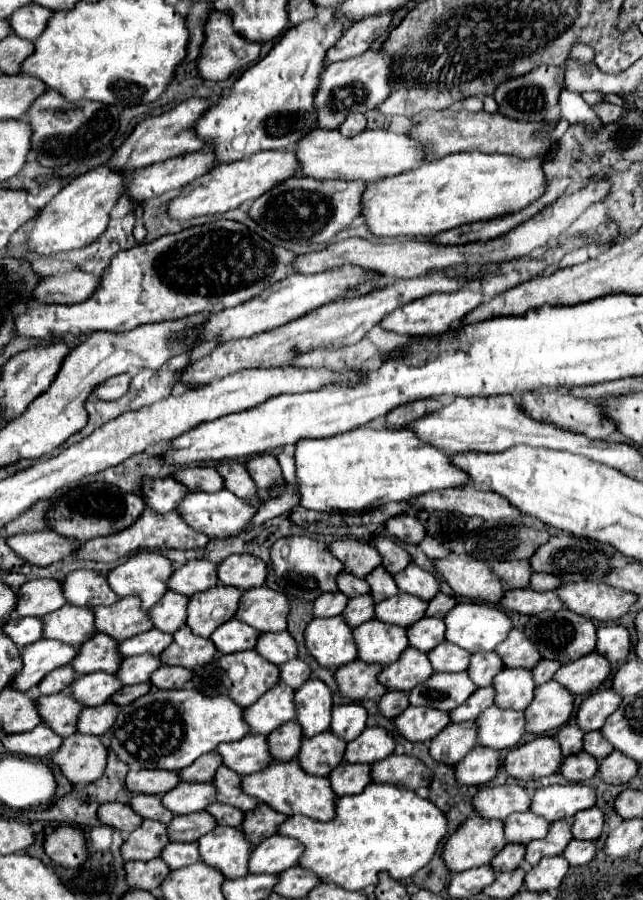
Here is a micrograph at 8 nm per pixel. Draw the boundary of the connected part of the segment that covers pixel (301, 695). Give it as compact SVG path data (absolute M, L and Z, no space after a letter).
M306 681L294 695L294 703L298 707L298 723L302 723L304 737L314 737L330 729L332 719L332 689L320 681Z

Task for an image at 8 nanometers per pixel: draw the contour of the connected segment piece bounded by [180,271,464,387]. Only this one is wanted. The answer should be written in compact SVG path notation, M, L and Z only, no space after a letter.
M434 271L430 275L416 277L416 279L396 279L396 281L388 283L384 289L382 287L374 289L368 295L326 303L326 305L316 307L314 311L286 323L284 327L276 327L276 329L270 329L266 333L252 335L252 337L246 337L246 339L236 339L236 341L230 341L230 343L222 343L222 347L216 347L210 355L194 361L194 365L188 367L188 371L184 371L184 375L180 377L180 383L184 387L188 387L188 385L200 387L200 385L206 385L214 379L232 375L234 371L254 369L254 367L256 369L258 367L268 369L268 367L288 365L296 355L300 355L304 351L310 351L310 349L316 349L316 347L352 345L352 343L360 341L388 313L402 307L404 303L410 303L410 301L414 301L418 297L424 297L424 295L430 295L430 293L458 291L458 289L462 289L462 285L464 285L464 281L446 279L440 271Z

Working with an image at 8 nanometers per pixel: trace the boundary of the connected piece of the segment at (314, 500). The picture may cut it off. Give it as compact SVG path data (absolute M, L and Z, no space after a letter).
M358 427L354 431L330 437L330 439L302 439L296 443L296 485L300 495L300 505L304 509L326 511L326 513L362 513L370 507L380 507L380 503L408 501L414 495L458 487L468 483L466 473L458 471L446 453L422 443L408 429L384 429L374 431L370 427Z

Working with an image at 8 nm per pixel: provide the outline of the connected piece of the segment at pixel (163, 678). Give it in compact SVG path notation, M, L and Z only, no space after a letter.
M162 665L162 667L152 675L152 681L150 681L150 683L152 683L156 689L180 689L180 687L184 687L192 677L194 677L194 671L192 671L192 669Z

